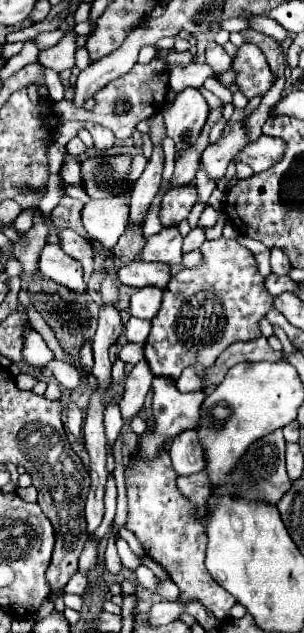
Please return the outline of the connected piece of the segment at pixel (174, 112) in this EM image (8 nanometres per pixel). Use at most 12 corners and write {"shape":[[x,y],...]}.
{"shape":[[197,87],[163,111],[167,135],[181,151],[197,141],[209,105]]}

